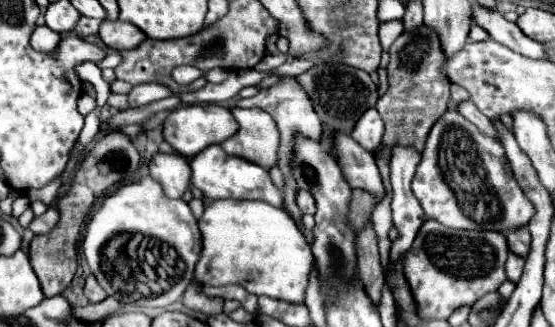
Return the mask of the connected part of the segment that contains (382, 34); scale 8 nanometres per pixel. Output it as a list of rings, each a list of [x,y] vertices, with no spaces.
[[[401,20],[397,22],[385,22],[379,26],[379,40],[381,40],[381,48],[383,52],[389,52],[393,40],[401,34]]]

